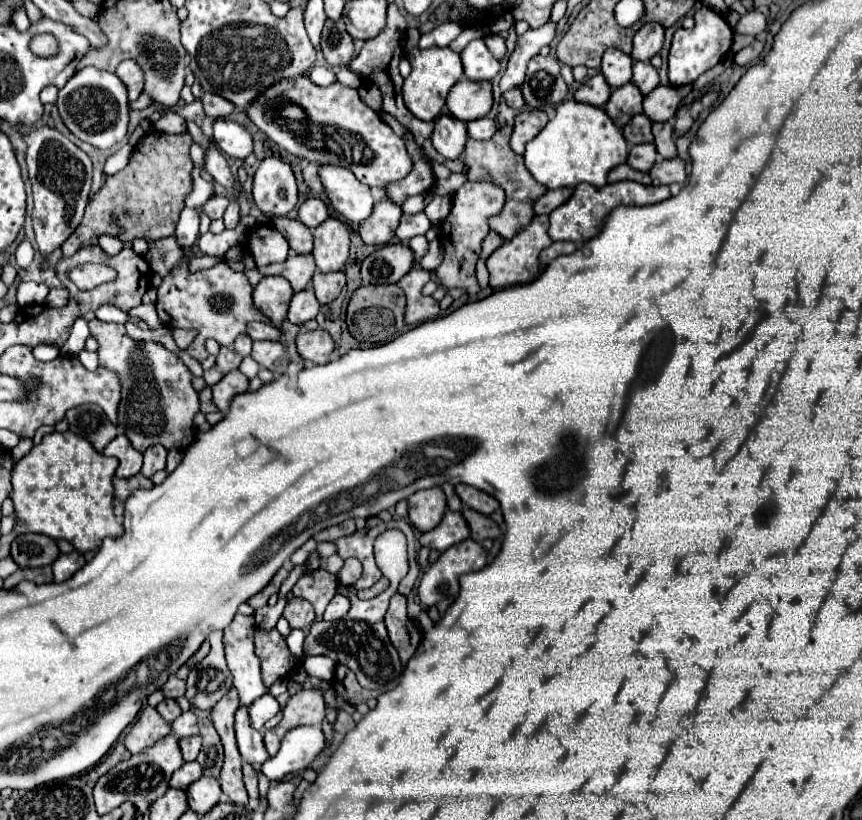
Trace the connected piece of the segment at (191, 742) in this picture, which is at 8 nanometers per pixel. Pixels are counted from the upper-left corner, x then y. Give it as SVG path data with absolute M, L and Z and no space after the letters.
M188 736L188 738L180 738L180 748L182 748L182 756L186 762L196 760L198 752L202 746L202 738L200 736Z

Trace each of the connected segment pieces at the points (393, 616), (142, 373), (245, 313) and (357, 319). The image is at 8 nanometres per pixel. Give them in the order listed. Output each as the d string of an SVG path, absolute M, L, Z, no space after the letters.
M402 594L392 596L390 608L386 612L386 628L390 634L390 642L396 646L402 662L408 662L408 658L418 648L422 634L406 614L406 596Z
M90 320L88 322L90 336L98 342L98 364L116 372L122 384L122 400L118 406L118 426L122 432L128 436L132 446L140 452L144 452L152 444L162 444L166 450L176 448L176 450L186 450L192 440L194 440L194 430L192 430L192 418L200 412L200 400L198 392L192 388L192 372L188 366L180 360L176 352L166 350L158 342L138 342L132 340L126 334L124 324L112 324L112 322L100 322L100 320Z
M178 262L172 272L164 278L162 286L158 288L156 312L164 324L172 328L194 328L198 330L198 338L190 344L190 356L198 362L206 360L208 352L204 350L204 340L214 338L222 346L232 346L234 338L246 332L246 324L254 320L268 322L268 318L254 306L252 302L252 288L242 272L232 270L226 262L216 264L210 270L188 272L188 262Z
M398 284L360 286L352 294L348 304L348 316L346 316L348 330L358 342L386 344L404 332L404 306L406 306L406 298Z

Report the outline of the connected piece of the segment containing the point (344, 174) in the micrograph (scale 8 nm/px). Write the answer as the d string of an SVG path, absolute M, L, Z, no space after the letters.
M320 166L320 180L330 198L330 204L352 226L358 226L372 212L370 188L356 180L356 176L344 166Z

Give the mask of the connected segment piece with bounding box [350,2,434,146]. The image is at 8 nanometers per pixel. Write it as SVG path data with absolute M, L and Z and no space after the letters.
M392 2L392 4L388 6L388 20L386 20L384 30L382 30L376 38L370 38L370 40L364 42L360 54L352 60L352 66L350 66L350 68L356 70L356 72L360 72L360 76L362 76L364 80L368 80L370 84L374 84L374 86L380 88L380 92L382 92L382 112L392 114L402 126L406 126L406 128L414 134L416 142L422 146L422 142L430 138L430 134L432 134L432 130L434 130L434 124L432 124L432 122L418 120L416 116L412 116L410 110L408 110L408 108L404 106L404 102L402 102L402 94L400 94L402 76L400 76L400 72L398 72L398 62L400 62L400 58L404 56L404 34L406 34L406 18L400 14L396 2Z

